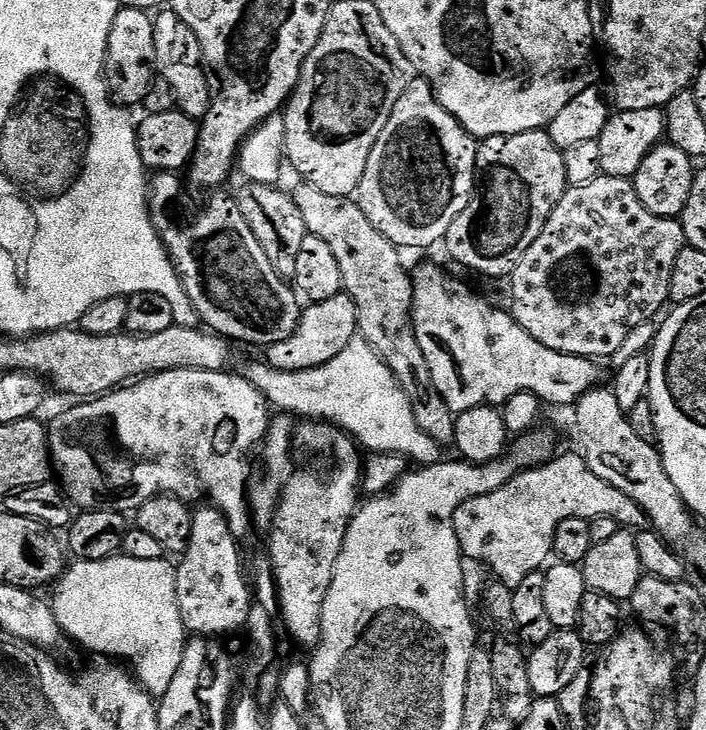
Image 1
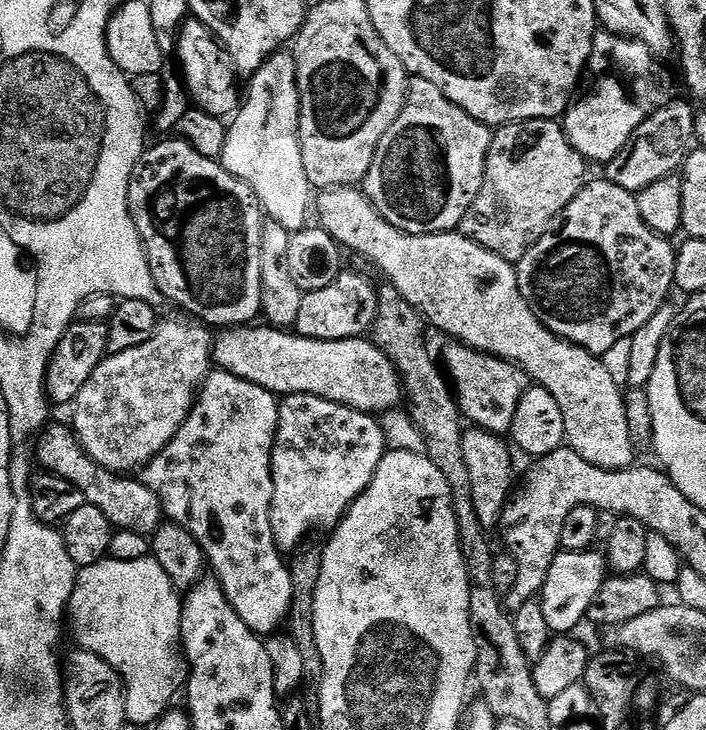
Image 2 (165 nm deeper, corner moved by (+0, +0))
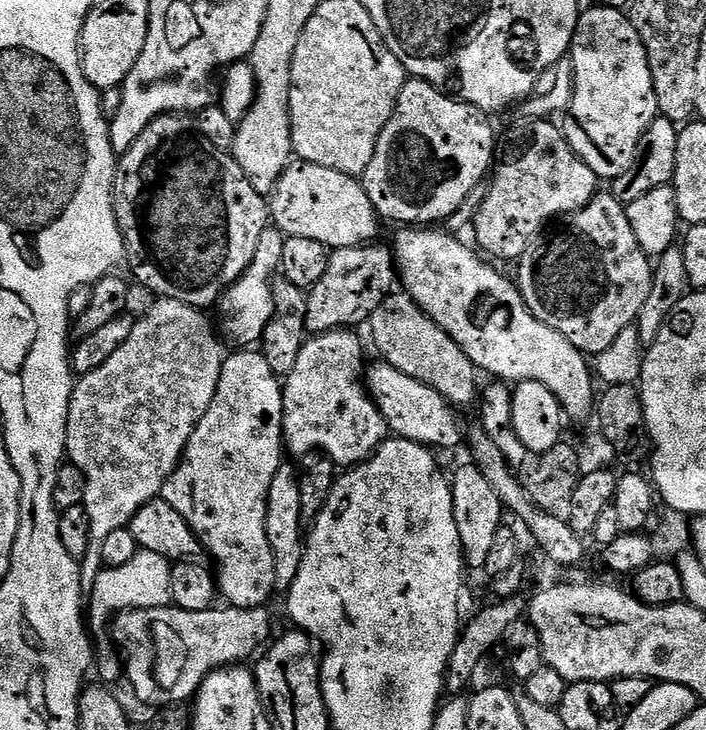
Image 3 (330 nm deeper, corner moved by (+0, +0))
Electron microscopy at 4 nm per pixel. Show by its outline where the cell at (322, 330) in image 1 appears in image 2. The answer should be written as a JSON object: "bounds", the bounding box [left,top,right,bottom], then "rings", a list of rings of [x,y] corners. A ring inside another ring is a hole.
{"bounds":[294,270,379,340],"rings":[[[341,270],[328,286],[304,293],[294,331],[297,336],[315,340],[345,340],[364,336],[376,321],[379,300],[377,285],[372,285],[362,273]]]}

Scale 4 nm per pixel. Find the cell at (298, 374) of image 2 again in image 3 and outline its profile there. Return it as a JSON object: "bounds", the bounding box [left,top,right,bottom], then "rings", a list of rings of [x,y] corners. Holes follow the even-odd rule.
{"bounds":[366,362,466,449],"rings":[[[377,362],[366,372],[366,387],[372,401],[388,422],[388,431],[393,437],[423,444],[429,449],[456,448],[466,436],[466,428],[460,425],[461,413],[448,404],[442,394],[407,377],[400,370],[385,362]]]}

